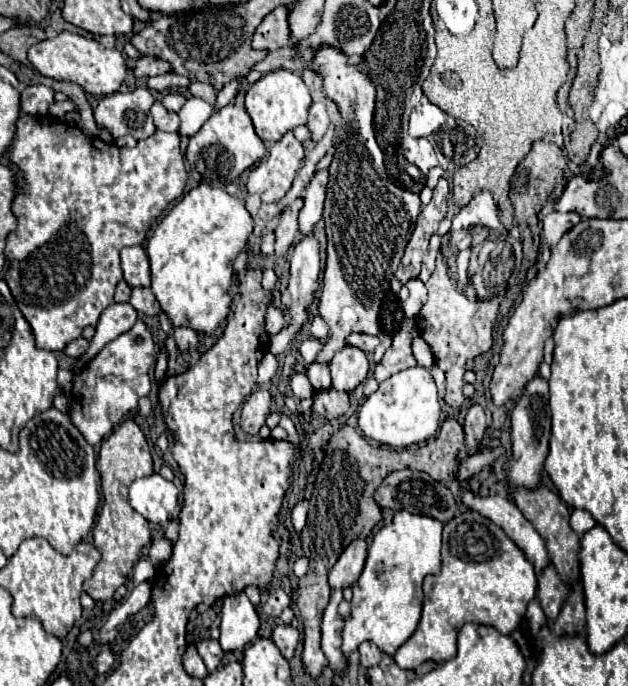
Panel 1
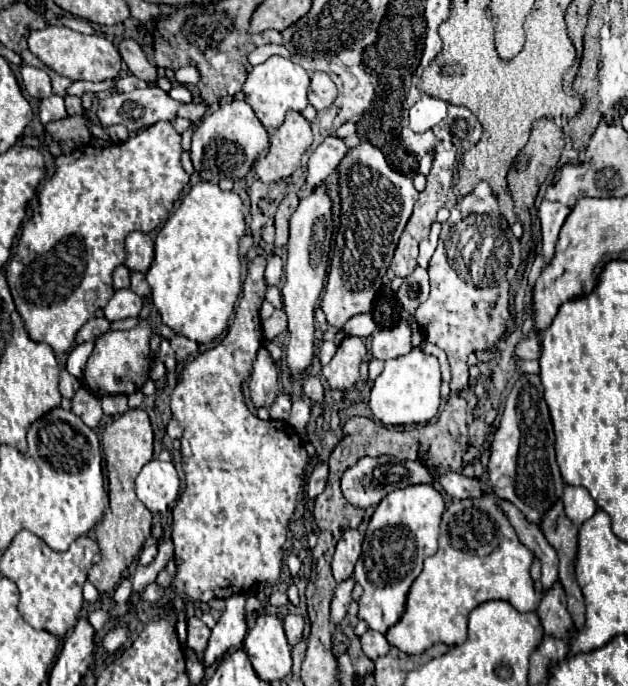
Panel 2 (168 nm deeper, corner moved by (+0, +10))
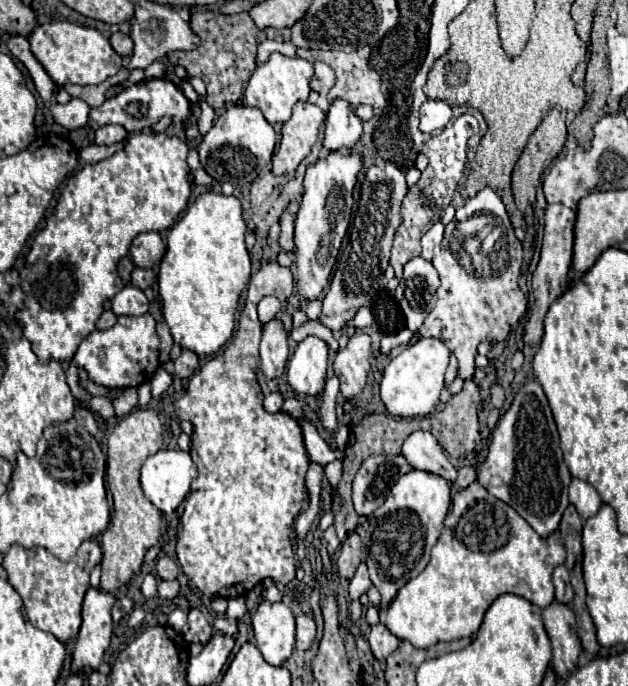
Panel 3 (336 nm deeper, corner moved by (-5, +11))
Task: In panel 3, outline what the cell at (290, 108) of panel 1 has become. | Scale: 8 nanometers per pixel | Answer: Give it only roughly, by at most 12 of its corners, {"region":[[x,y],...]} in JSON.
{"region":[[274,53],[246,83],[244,103],[272,125],[308,99],[312,65]]}

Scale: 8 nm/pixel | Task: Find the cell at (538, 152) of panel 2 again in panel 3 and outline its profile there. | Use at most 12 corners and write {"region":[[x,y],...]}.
{"region":[[552,109],[530,135],[512,171],[518,209],[532,219],[536,187],[566,141]]}

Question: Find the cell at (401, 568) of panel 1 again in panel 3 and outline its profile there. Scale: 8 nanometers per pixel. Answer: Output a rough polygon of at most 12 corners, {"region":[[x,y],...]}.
{"region":[[412,469],[374,511],[366,565],[388,605],[428,565],[450,501]]}

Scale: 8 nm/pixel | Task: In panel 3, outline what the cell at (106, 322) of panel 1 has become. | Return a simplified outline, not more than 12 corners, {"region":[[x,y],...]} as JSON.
{"region":[[126,285],[114,299],[116,315],[148,313],[142,289]]}

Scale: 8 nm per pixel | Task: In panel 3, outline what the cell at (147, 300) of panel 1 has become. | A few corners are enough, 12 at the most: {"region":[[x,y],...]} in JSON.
{"region":[[134,267],[132,285],[146,289],[154,283],[152,269]]}

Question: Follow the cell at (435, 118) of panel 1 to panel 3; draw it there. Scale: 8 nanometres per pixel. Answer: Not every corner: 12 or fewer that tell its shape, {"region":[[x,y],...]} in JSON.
{"region":[[444,101],[420,107],[420,131],[434,133],[452,119]]}

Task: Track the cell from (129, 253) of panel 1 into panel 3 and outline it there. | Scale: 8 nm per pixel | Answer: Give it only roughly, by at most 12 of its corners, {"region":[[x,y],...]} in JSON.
{"region":[[140,233],[130,247],[134,265],[158,269],[166,245],[158,233]]}

